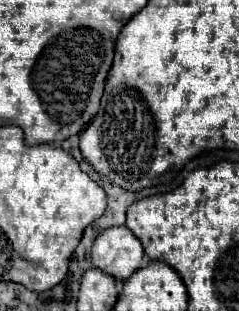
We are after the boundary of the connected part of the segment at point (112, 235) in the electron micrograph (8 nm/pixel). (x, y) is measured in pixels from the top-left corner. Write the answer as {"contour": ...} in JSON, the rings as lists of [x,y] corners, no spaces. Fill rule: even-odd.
{"contour":[[[128,227],[102,231],[92,247],[92,267],[104,271],[116,281],[126,281],[142,267],[144,249]]]}

